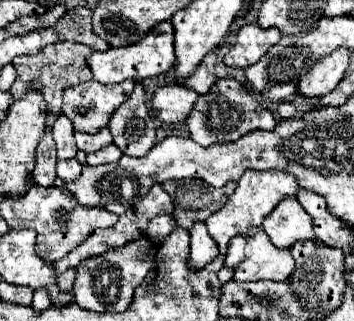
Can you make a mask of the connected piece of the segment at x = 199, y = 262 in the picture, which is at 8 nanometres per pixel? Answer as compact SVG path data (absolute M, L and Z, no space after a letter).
M196 221L194 227L190 229L190 257L188 257L188 269L200 271L204 269L210 261L218 257L218 245L216 241L208 235L206 223Z

